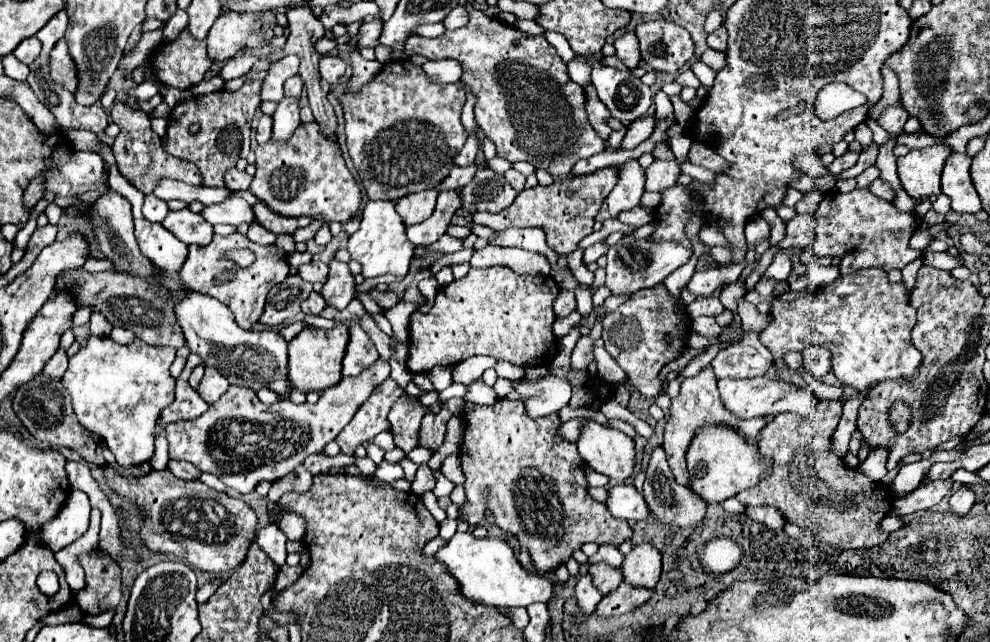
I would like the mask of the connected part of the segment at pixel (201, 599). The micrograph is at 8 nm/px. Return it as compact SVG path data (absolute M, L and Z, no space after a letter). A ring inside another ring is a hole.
M216 579L212 582L204 584L202 587L198 588L196 594L196 600L198 604L206 603L208 599L215 593L218 587L222 584L220 579Z

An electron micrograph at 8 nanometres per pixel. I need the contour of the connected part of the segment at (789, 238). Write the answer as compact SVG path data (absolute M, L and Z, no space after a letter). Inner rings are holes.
M810 213L796 215L786 223L786 237L780 241L782 249L792 245L798 245L798 247L810 245L814 241L814 229L816 229L816 221Z

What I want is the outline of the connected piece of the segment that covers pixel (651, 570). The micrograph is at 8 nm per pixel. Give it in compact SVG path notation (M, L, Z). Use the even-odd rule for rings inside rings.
M650 543L634 545L622 563L624 581L630 585L640 585L648 589L656 587L660 579L660 569L662 569L662 555Z

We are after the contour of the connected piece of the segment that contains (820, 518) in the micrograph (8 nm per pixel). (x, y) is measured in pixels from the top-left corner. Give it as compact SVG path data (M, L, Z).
M818 401L810 417L796 413L776 415L758 437L760 455L772 463L772 473L736 497L744 505L772 505L780 509L784 519L796 523L804 533L816 535L821 543L838 549L870 549L888 539L880 523L890 513L894 495L890 487L886 489L886 485L874 483L858 469L846 467L844 459L830 451L840 415L840 401Z

